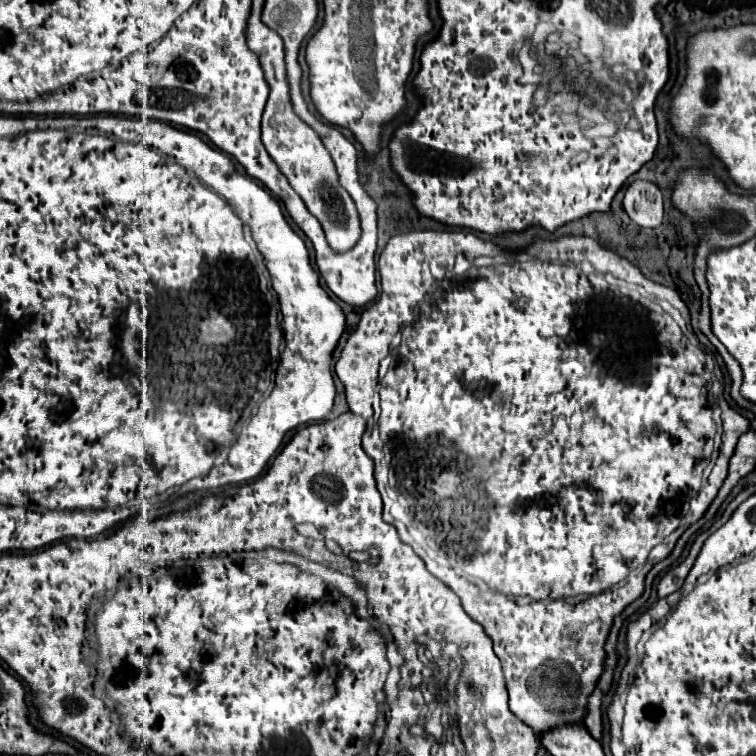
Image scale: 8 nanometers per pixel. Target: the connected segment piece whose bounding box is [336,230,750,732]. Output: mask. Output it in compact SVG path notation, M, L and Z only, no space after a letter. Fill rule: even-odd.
M422 230L422 231L410 231L410 232L408 232L408 234L400 234L400 236L394 236L394 238L390 238L390 240L388 240L388 244L386 244L386 248L384 248L384 250L382 250L382 254L380 254L380 258L378 258L378 272L380 272L380 286L382 286L382 294L380 294L380 298L378 298L378 300L374 300L374 302L372 302L372 304L370 304L370 306L368 306L368 308L366 308L366 310L364 310L364 312L362 312L362 316L360 316L360 322L358 322L358 328L356 328L356 330L354 330L354 332L352 332L352 336L350 336L350 338L348 338L348 342L346 342L346 346L344 346L344 350L342 350L342 354L340 354L340 360L338 360L338 362L336 362L336 374L338 374L338 378L340 378L340 382L342 382L342 384L344 384L344 388L346 388L346 400L348 400L348 406L350 406L350 410L352 410L352 412L354 412L354 414L360 414L360 416L362 416L362 418L364 418L364 420L366 420L366 422L368 422L368 432L369 432L369 433L365 433L365 434L364 434L364 435L363 435L363 438L362 438L362 447L363 447L363 449L364 449L364 451L365 451L365 452L366 452L366 453L367 453L367 455L368 455L368 456L369 456L369 457L371 457L371 458L372 458L372 459L373 459L373 460L374 460L374 462L375 462L375 468L378 468L378 467L380 467L380 466L381 466L381 462L382 462L382 460L383 460L383 458L382 458L382 452L381 452L381 451L380 451L380 450L378 450L378 449L382 449L382 448L383 448L383 446L386 446L386 452L388 452L388 456L390 456L390 468L392 468L392 472L394 472L394 478L396 478L396 490L398 490L398 492L396 492L396 490L394 490L394 488L392 488L392 486L390 486L390 468L388 468L388 462L386 462L386 486L383 486L383 485L381 485L381 484L379 484L379 482L378 482L378 480L376 480L376 483L377 483L377 489L378 489L378 491L379 491L379 492L380 492L380 494L381 494L381 497L382 497L382 500L383 500L383 514L382 514L382 517L383 517L383 520L384 520L384 521L385 521L385 522L387 522L387 523L389 523L389 524L392 524L392 525L394 525L394 526L395 526L395 527L396 527L396 529L397 529L397 532L398 532L398 534L400 534L400 538L402 538L402 540L404 540L404 542L406 542L406 544L410 544L410 546L412 546L412 548L414 548L414 552L416 552L416 554L418 554L418 556L420 556L420 558L422 558L422 560L424 560L424 564L426 564L426 568L428 568L428 572L430 572L430 574L434 574L434 576L436 576L436 578L438 578L438 580L442 580L442 582L444 582L444 584L446 584L446 586L448 586L448 588L450 588L450 590L452 590L452 592L454 592L454 594L456 594L456 596L458 596L458 598L460 598L460 600L462 600L462 606L464 606L464 610L466 610L466 614L468 614L468 616L470 616L470 618L472 618L472 620L476 620L476 622L478 622L478 624L480 624L480 626L482 626L482 628L484 628L484 632L486 632L486 634L488 634L488 636L490 636L490 638L492 638L492 642L494 642L494 652L496 652L496 656L498 656L498 658L500 658L500 662L502 662L502 668L504 668L504 676L506 676L506 686L508 686L508 694L510 694L510 710L512 710L512 712L514 712L514 714L516 714L516 716L518 716L518 718L520 718L520 720L524 720L524 722L526 722L526 724L528 724L528 726L530 726L530 728L532 728L532 730L534 730L534 732L548 732L548 728L550 728L550 726L554 726L554 728L556 728L556 726L562 726L562 724L572 724L572 722L576 722L576 724L582 724L582 722L584 722L584 716L586 716L586 700L588 700L588 696L590 696L590 692L592 692L592 690L594 690L594 686L596 686L596 682L598 682L598 680L600 680L600 676L602 676L602 668L604 668L604 660L606 660L606 652L604 652L604 644L606 644L606 638L608 638L608 634L610 634L610 628L612 628L612 622L614 622L614 618L616 618L616 616L620 616L620 614L622 614L622 612L624 612L624 608L626 608L626 606L628 606L628 604L630 604L630 602L634 602L634 600L638 600L638 598L640 598L640 596L642 596L642 592L644 592L644 578L646 578L646 575L647 575L647 573L648 573L648 572L649 572L649 571L650 571L650 570L651 570L651 568L652 568L652 567L653 567L653 565L654 565L654 564L656 564L656 563L658 563L658 562L660 562L660 561L662 561L662 560L663 560L663 559L665 559L665 558L666 558L666 557L667 557L667 556L668 556L668 555L669 555L669 554L670 554L670 553L671 553L671 552L672 552L672 550L673 550L673 549L674 549L674 547L675 547L675 545L676 545L676 543L677 543L677 541L678 541L678 539L679 539L679 538L680 538L680 537L681 537L681 535L682 535L682 534L683 534L683 533L684 533L684 531L685 531L685 530L686 530L686 529L687 529L687 528L688 528L688 527L689 527L689 526L690 526L690 525L691 525L691 524L693 524L693 523L695 523L695 522L697 522L697 521L698 521L698 520L699 520L699 519L700 519L700 518L702 518L702 516L703 516L703 515L704 515L704 514L705 514L705 512L706 512L706 511L707 511L707 509L708 509L708 506L710 506L710 502L712 502L712 500L714 500L714 496L716 496L716 494L718 494L718 488L720 488L720 486L722 486L722 482L724 482L724 480L726 480L726 472L728 472L728 462L730 462L730 456L732 456L732 454L734 454L734 448L736 448L736 442L738 442L738 436L742 436L742 432L748 432L748 430L750 430L750 420L748 420L748 418L744 418L744 416L740 416L740 414L738 414L738 412L736 412L736 410L734 410L734 408L732 408L732 407L730 407L730 405L729 405L729 404L728 404L728 403L727 403L727 402L726 402L726 400L725 400L725 399L724 399L724 398L723 398L723 396L720 396L720 397L719 397L719 399L718 399L718 406L719 406L719 407L720 407L720 408L721 408L721 409L722 409L722 423L721 423L721 410L720 410L720 408L719 408L719 407L715 407L715 408L714 408L714 406L716 406L716 402L714 402L714 400L712 400L712 396L710 396L710 380L712 380L712 372L708 372L708 368L706 368L706 354L704 354L704 352L702 352L702 350L700 350L700 348L698 348L698 346L694 346L694 344L692 344L692 342L690 342L690 340L688 340L688 338L686 338L686 336L684 336L684 334L682 334L682 330L680 330L680 326L678 326L678 324L676 324L676 322L674 322L674 308L678 308L678 310L680 310L680 312L682 312L682 314L684 314L684 316L688 316L688 318L690 318L690 312L688 312L688 306L686 306L686 304L684 304L684 300L682 300L682 298L680 298L680 294L678 294L678 292L674 292L674 290L672 290L672 288L668 288L668 286L664 286L664 284L658 284L658 282L652 282L652 280L648 280L648 278L646 278L646 276L644 276L644 274L642 274L642 272L640 272L640 270L638 270L638 268L636 268L636 266L632 266L632 264L630 264L630 262L628 262L628 260L626 260L626 258L622 258L622 256L618 256L618 254L616 254L616 252L612 252L612 250L608 250L608 248L604 248L604 246L600 246L600 244L598 244L598 242L596 242L596 240L594 240L594 238L588 238L588 236L562 236L562 237L560 237L560 238L558 238L558 239L541 239L541 238L536 238L536 239L535 239L535 241L534 241L534 242L533 242L533 243L532 243L532 244L530 244L530 245L529 245L529 246L528 246L528 247L526 247L526 248L525 248L525 249L524 249L524 250L525 250L525 251L527 251L527 252L517 252L517 253L515 253L515 254L511 254L511 253L508 253L508 252L506 252L506 255L514 255L514 257L516 257L516 258L517 258L517 260L513 260L513 262L511 262L511 263L509 263L509 264L494 264L494 265L492 265L492 266L491 266L491 265L489 265L489 259L492 259L492 258L491 258L491 257L490 257L490 256L488 256L488 255L489 255L489 254L490 254L490 252L486 252L486 254L482 254L482 256L476 256L476 258L474 258L474 260L473 260L473 263L472 263L472 266L471 266L471 268L470 268L470 270L468 270L468 272L464 272L464 274L462 274L462 276L452 276L452 278L448 278L448 280L442 280L442 279L447 279L447 276L446 276L446 275L445 275L445 274L446 274L446 272L448 272L448 270L450 270L450 268L442 268L442 264L438 264L438 256L454 256L454 240L458 240L458 236L462 236L462 240L466 240L466 234L472 234L472 236L477 236L477 235L476 235L476 234L474 234L474 233L473 233L473 232L471 232L471 231L463 231L463 230L455 230L455 231L434 231L434 230ZM584 260L590 260L590 262L592 262L592 266L593 266L593 267L594 267L594 268L595 268L595 270L598 270L598 272L612 272L612 274L614 274L614 276L618 276L618 278L622 278L622 280L626 280L626 282L630 282L630 284L638 284L638 286L642 286L642 288L643 288L643 298L642 298L642 296L628 296L628 294L624 294L624 292L622 292L622 288L616 288L616 286L610 286L610 288L608 288L608 286L606 286L606 288L602 288L602 290L600 290L600 292L598 292L598 290L596 290L596 288L594 288L594 286L592 286L592 282L590 282L590 280L588 280L588 276L586 276L586 274L584 274L584 272L582 272L582 270L578 270L578 268L576 268L576 266L574 266L574 265L577 265L577 264L579 264L579 263L581 263L581 262L582 262L582 261L584 261ZM592 330L604 330L604 336L602 336L602 340L600 340L600 344L594 344L594 340L590 340L590 336L588 336L588 342L586 342L586 334L590 334L590 332L592 332ZM610 364L614 364L614 380L610 380ZM382 376L384 376L384 380L382 380L382 386L380 386L380 406L382 406L382 414L380 414L380 418L378 418L378 426L380 426L380 435L379 435L379 430L378 430L378 426L374 426L374 410L372 410L372 402L374 402L374 401L379 401L379 397L378 397L378 396L377 396L377 391L378 391L378 390L379 390L379 385L380 385L380 381L381 381L381 378L382 378ZM721 442L722 442L722 448L720 448L720 458L718 458L718 462L716 462L716 466L714 466L714 470L712 470L712 474L710 474L710 478L708 478L708 482L704 482L704 484L702 484L702 488L700 488L700 482L702 482L702 472L704 472L704 468L706 468L706 466L708 466L708 462L710 462L710 456L712 456L712 446L714 446L714 447L720 447L720 445L721 445ZM428 450L430 450L430 458L432 458L432 462L434 462L434 456L436 456L436 462L438 462L438 464L436 464L436 466L444 466L444 468L428 468L428 466L426 466L426 456L428 456ZM458 464L466 464L466 468L462 468L462 470L464 470L464 472L462 472L462 474L464 474L464 478L462 478L462 482L460 482L460 484L458 484L458 486L456 486L456 488L454 488L454 492L448 492L448 466L458 466Z

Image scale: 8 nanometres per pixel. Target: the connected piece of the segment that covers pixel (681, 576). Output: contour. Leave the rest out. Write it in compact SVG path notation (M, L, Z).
M692 550L690 556L688 556L680 566L668 570L668 572L662 576L662 580L658 582L658 596L660 596L660 598L666 598L666 596L670 596L672 592L676 592L676 590L682 588L686 576L688 576L688 572L690 572L690 568L692 568L692 564L694 564L694 560L696 560L696 552Z

